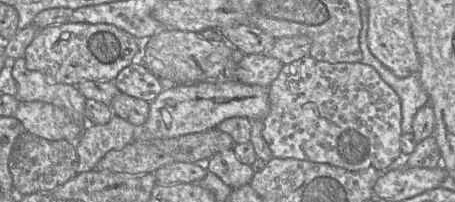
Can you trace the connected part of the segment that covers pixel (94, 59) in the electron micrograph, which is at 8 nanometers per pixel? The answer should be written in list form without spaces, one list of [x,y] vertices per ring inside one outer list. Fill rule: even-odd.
[[[67,22],[39,29],[23,57],[27,69],[40,71],[52,82],[76,86],[83,81],[114,81],[121,70],[139,59],[142,44],[112,24]]]

